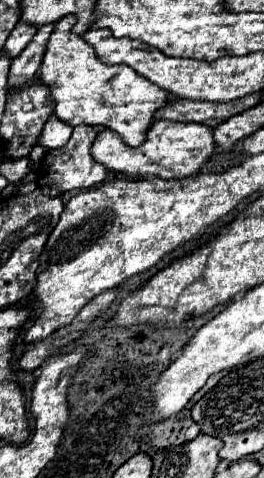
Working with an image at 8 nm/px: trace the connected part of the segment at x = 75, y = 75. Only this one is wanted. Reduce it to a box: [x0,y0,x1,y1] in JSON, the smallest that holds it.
[39,16,171,146]

